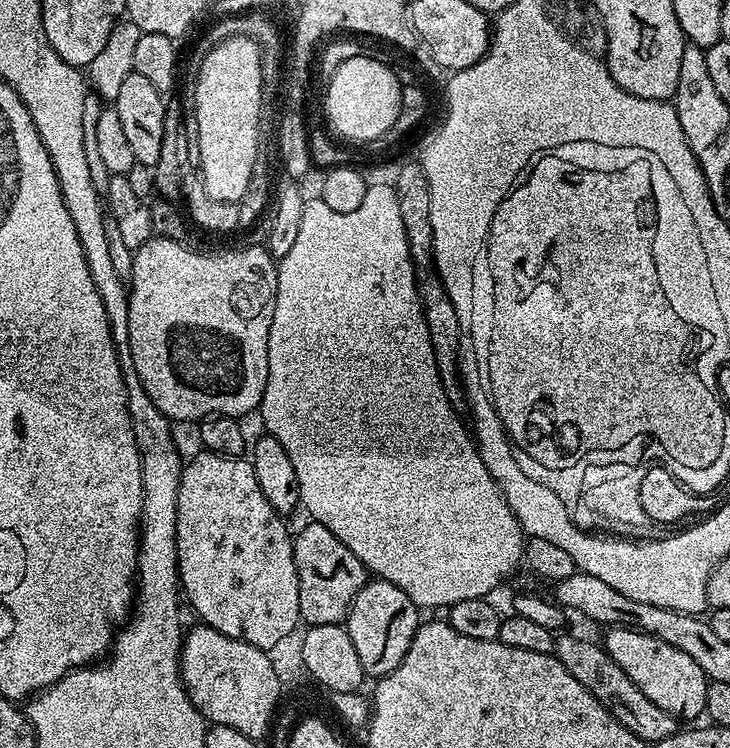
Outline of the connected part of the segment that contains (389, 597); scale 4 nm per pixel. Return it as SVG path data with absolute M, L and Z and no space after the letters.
M382 578L369 579L367 584L358 590L348 611L346 627L350 642L358 653L358 662L362 662L365 677L379 678L390 674L406 658L410 642L422 623L421 609L396 584Z

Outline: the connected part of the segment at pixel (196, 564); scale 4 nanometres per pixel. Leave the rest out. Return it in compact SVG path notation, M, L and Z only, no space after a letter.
M197 451L197 456L192 461L185 463L180 469L180 485L178 486L178 522L176 523L176 549L178 558L176 565L180 571L180 587L183 599L197 612L199 623L207 624L208 627L218 630L235 640L246 642L255 648L273 650L292 631L296 624L301 623L300 607L298 606L298 570L294 566L294 550L292 542L293 533L288 533L288 528L284 525L285 517L276 512L266 502L266 494L262 494L262 486L258 486L258 478L254 478L254 470L247 459L234 456L219 456L213 452Z

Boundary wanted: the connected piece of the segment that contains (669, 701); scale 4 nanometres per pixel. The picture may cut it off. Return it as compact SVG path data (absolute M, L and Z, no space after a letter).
M609 628L603 633L602 647L618 666L622 666L626 678L630 678L654 706L662 706L666 714L675 716L680 722L692 722L695 716L705 715L706 690L710 681L694 658L682 654L682 650L670 646L670 642L662 642L634 628Z

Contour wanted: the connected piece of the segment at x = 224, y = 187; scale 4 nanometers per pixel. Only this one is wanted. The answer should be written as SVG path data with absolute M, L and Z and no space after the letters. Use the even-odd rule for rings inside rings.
M234 35L226 38L225 41L214 44L213 48L206 53L196 68L196 116L194 112L194 148L200 151L200 165L198 171L204 177L204 185L206 186L206 194L210 194L210 198L221 200L222 202L230 202L235 204L244 199L246 190L250 186L250 174L254 170L254 158L258 154L258 130L259 130L259 104L262 102L262 90L260 83L262 82L262 70L259 68L259 50L258 46L248 36Z

